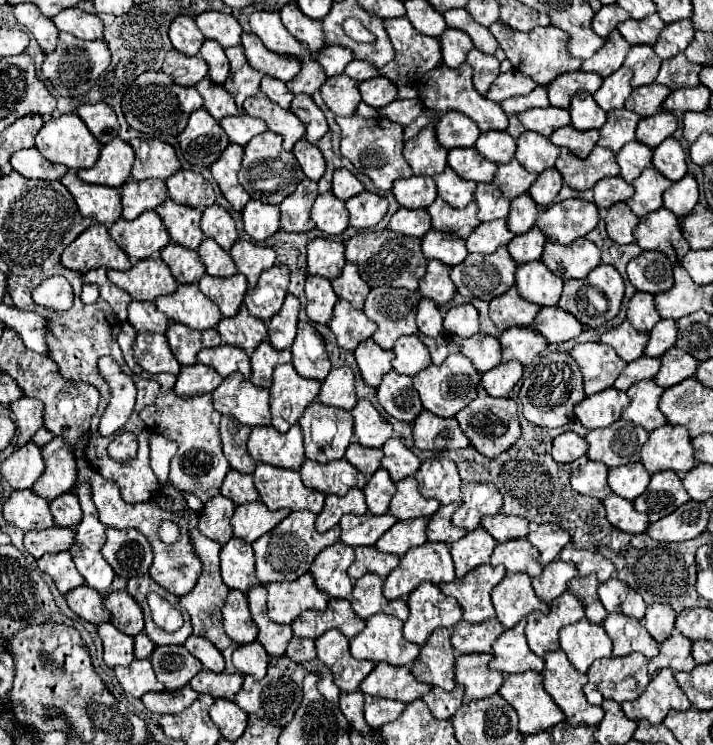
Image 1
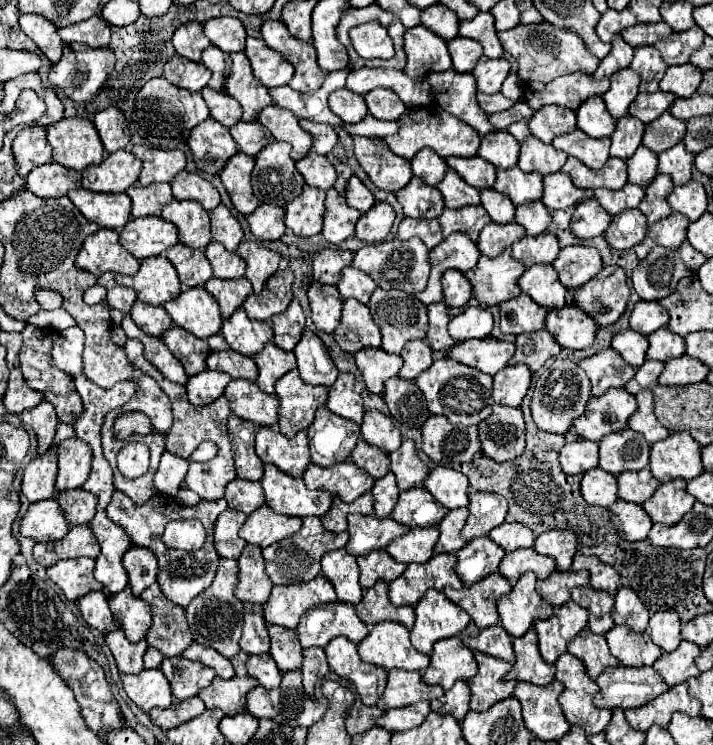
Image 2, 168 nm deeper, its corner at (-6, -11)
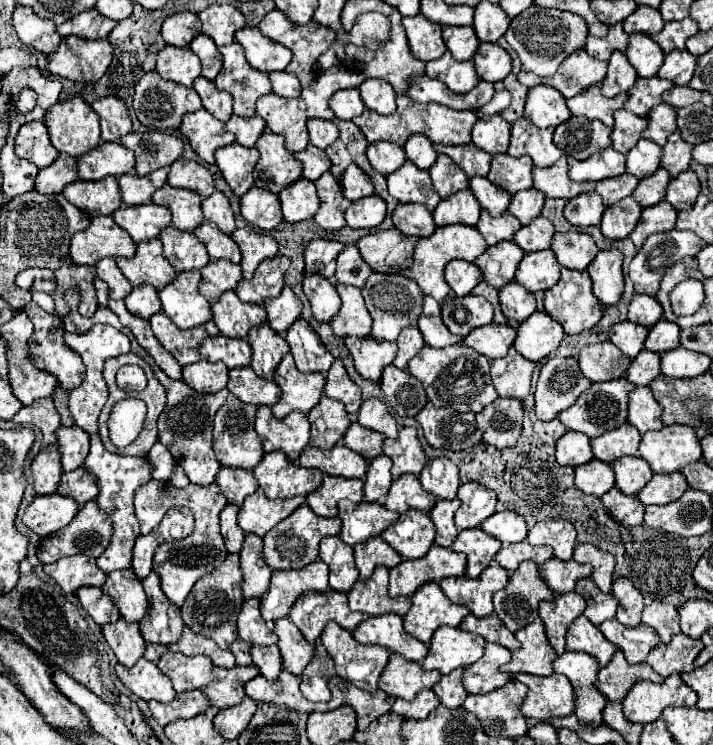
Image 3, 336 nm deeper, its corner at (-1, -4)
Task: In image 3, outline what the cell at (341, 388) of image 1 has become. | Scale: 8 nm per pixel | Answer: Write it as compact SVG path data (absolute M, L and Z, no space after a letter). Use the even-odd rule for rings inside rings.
M335 359L331 369L327 371L327 383L325 383L325 395L331 399L337 399L345 405L349 415L355 415L363 403L361 389L349 379L341 359Z

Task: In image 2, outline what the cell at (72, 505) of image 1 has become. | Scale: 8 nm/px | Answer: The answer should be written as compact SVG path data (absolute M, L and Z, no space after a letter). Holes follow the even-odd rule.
M82 488L62 492L58 496L58 504L60 504L60 508L62 508L70 526L90 524L94 512L96 512L96 496L84 492Z

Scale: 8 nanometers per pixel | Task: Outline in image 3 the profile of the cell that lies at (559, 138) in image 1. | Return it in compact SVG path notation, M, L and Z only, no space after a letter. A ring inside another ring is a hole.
M569 117L565 123L555 127L553 143L565 155L583 161L611 145L611 129L597 119L591 121L587 117Z

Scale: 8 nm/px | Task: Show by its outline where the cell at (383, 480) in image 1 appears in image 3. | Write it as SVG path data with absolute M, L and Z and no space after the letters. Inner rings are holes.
M379 455L369 463L365 473L365 501L383 501L391 487L391 459L387 455Z

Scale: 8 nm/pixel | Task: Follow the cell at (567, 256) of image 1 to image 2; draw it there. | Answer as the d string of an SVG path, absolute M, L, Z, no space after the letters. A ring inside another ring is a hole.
M568 246L560 250L558 258L552 262L552 268L558 272L558 278L566 288L578 288L590 282L604 268L604 264L596 248Z

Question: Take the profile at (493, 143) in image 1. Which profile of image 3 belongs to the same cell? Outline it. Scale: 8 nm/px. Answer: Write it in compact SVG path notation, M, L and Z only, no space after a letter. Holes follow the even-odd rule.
M483 115L473 125L471 137L479 149L483 149L491 155L507 153L509 129L511 129L511 125L501 115Z

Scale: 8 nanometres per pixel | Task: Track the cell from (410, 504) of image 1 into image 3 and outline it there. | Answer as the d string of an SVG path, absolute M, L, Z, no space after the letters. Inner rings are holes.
M403 475L393 481L385 499L385 507L397 513L405 513L407 509L419 509L423 513L429 513L435 501L437 501L435 495L431 495L431 501L429 501L429 493L423 491L415 475Z

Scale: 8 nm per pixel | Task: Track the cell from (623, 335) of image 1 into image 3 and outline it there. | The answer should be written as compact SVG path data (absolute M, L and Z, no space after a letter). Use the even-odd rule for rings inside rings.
M621 321L609 329L609 339L631 359L637 357L637 353L643 349L647 329L643 325L635 325L631 321Z

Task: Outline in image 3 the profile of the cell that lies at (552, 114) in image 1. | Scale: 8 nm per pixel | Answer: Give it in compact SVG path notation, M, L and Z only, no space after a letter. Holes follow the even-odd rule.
M537 85L529 89L523 115L537 127L557 127L561 121L571 117L565 97L549 85Z

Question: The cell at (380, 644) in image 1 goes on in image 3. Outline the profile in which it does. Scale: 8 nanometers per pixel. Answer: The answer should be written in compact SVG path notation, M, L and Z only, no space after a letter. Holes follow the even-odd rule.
M395 613L365 617L353 631L353 637L363 645L385 645L393 653L401 653L405 659L417 663L421 663L429 651L425 643L403 629L403 619Z

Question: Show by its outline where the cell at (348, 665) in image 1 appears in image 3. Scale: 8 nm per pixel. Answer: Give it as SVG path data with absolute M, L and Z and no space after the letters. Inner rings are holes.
M335 621L327 623L327 627L323 629L321 643L327 649L327 653L333 657L335 667L337 667L337 675L341 679L347 679L349 683L357 685L363 691L377 689L377 681L379 681L379 677L381 677L381 673L387 665L387 659L389 659L391 651L387 651L385 647L379 647L379 645L361 645L361 643L357 643L353 639L353 635L347 629L339 627Z

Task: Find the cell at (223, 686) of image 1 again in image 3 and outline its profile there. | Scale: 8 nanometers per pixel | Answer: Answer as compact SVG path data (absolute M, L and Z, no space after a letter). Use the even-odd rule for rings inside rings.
M235 665L231 669L213 667L213 683L205 685L203 693L207 693L213 707L225 709L225 707L237 705L245 697L245 691L243 691L245 681L257 675L259 675L259 669L255 665L247 665L247 667Z

